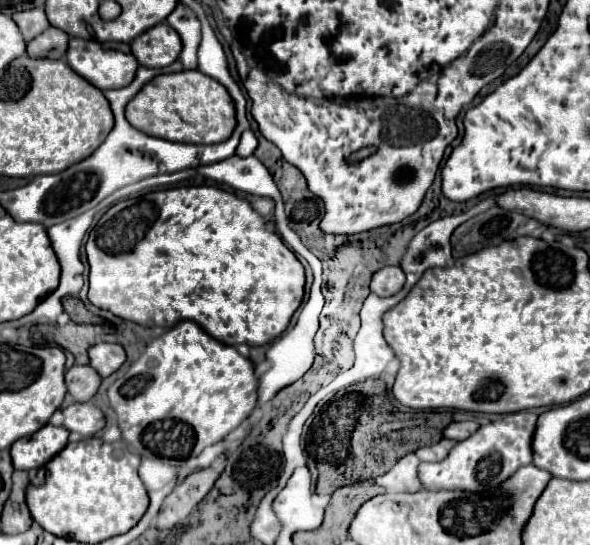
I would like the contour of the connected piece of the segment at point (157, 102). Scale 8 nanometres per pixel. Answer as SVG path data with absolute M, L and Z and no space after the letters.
M199 70L155 76L127 104L125 116L137 130L149 136L189 144L219 144L227 140L237 126L235 102L227 88Z

